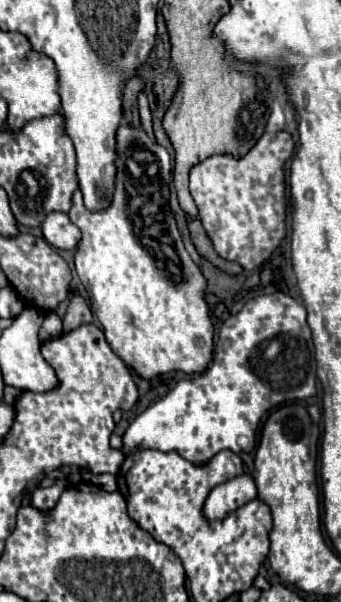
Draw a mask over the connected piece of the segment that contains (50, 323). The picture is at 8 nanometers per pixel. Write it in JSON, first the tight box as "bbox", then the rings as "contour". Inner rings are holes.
{"bbox":[39,313,63,343],"contour":[[[51,313],[47,315],[45,319],[45,325],[41,327],[41,333],[39,333],[39,343],[43,341],[49,341],[53,337],[59,337],[63,331],[61,331],[61,319],[57,317],[57,313]],[[51,317],[51,319],[49,319]]]}

